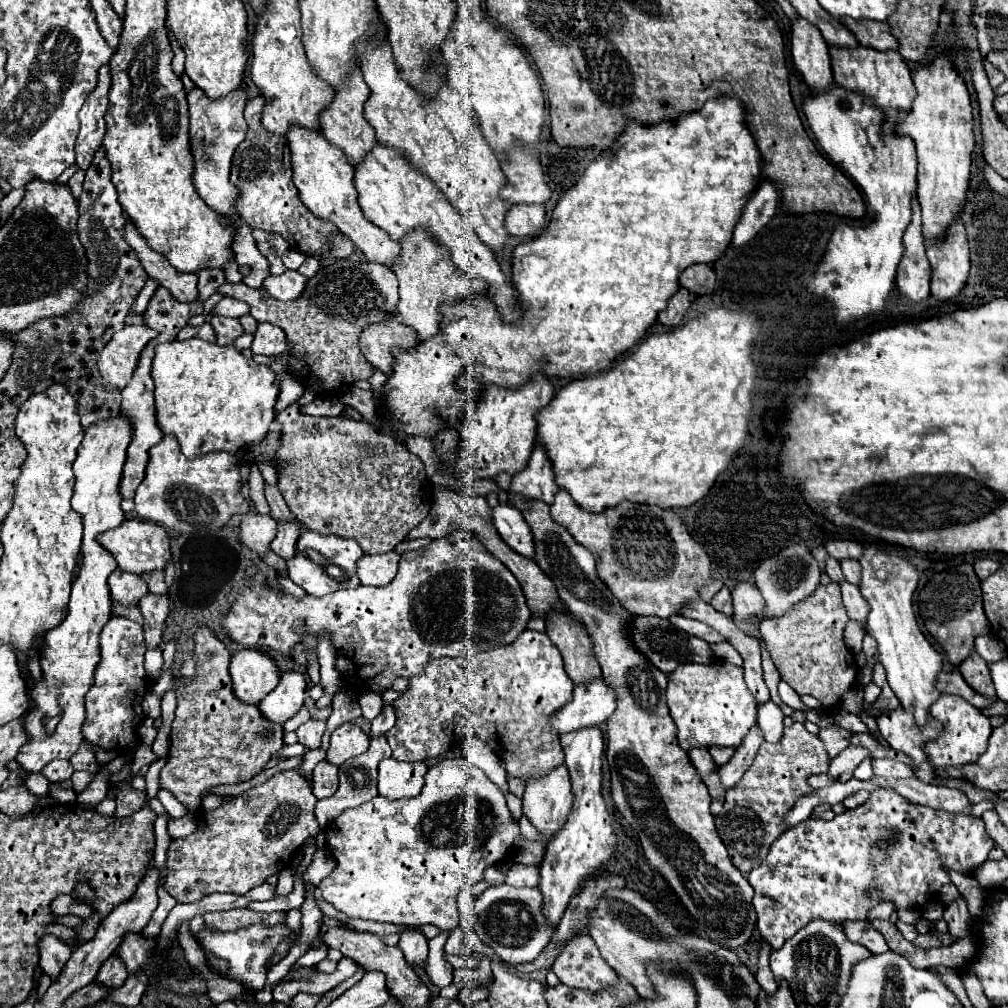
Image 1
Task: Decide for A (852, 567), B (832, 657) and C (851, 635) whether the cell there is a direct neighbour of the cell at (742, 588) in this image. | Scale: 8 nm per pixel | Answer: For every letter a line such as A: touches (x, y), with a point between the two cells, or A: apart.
A: apart
B: touches (759, 632)
C: apart

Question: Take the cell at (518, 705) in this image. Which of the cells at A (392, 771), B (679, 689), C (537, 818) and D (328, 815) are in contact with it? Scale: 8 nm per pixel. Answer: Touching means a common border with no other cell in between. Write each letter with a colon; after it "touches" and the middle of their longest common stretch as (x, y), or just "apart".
A: touches (407, 760)
B: apart
C: touches (545, 772)
D: touches (388, 744)

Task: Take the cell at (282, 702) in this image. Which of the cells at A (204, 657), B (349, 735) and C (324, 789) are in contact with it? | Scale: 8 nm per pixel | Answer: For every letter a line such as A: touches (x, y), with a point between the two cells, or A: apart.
A: touches (268, 718)
B: apart
C: apart

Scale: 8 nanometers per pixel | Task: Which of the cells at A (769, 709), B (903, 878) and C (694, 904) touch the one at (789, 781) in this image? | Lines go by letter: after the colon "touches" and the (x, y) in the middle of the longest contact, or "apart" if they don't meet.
A: touches (777, 740)
B: touches (765, 856)
C: touches (726, 849)

